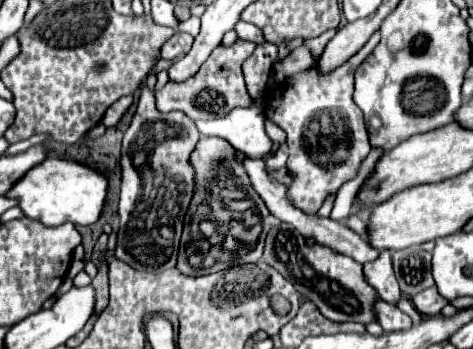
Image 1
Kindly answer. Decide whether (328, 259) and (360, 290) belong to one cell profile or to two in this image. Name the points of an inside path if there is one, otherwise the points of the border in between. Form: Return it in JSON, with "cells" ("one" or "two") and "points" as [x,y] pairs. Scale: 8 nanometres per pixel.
{"cells":"one","points":[[344,273]]}

